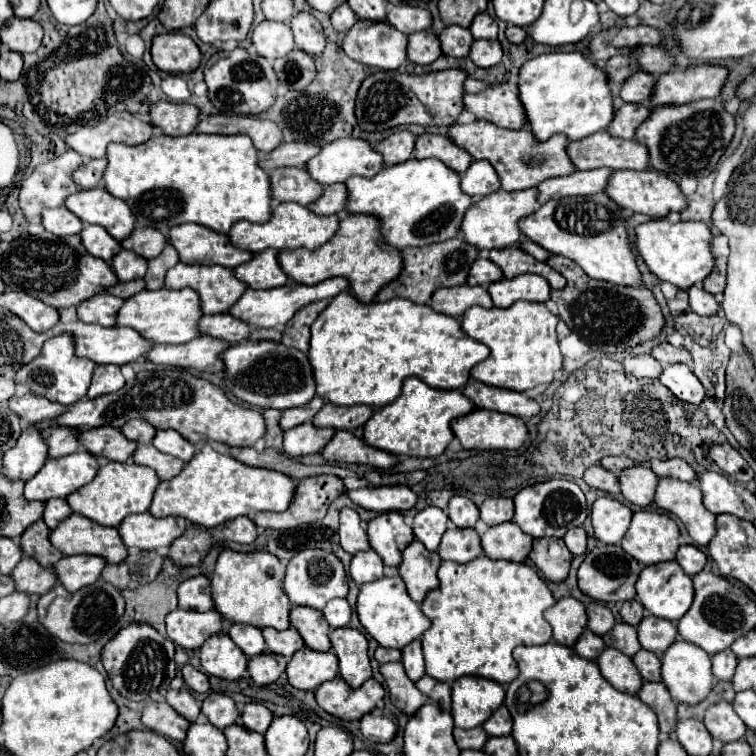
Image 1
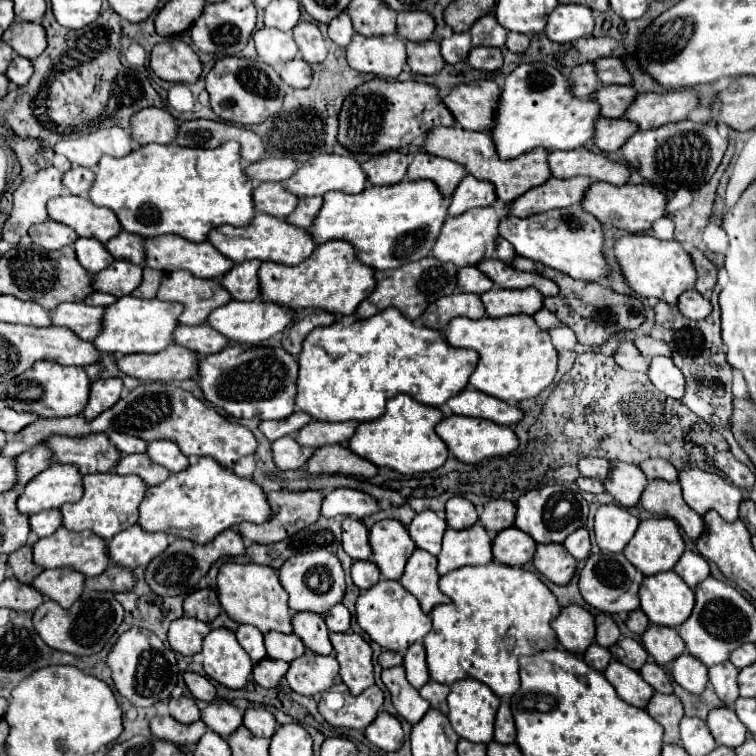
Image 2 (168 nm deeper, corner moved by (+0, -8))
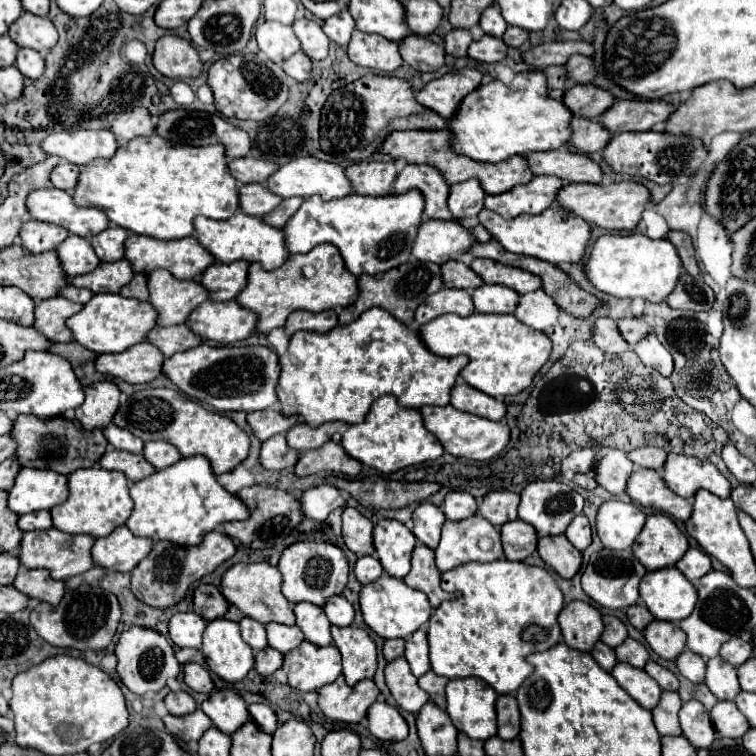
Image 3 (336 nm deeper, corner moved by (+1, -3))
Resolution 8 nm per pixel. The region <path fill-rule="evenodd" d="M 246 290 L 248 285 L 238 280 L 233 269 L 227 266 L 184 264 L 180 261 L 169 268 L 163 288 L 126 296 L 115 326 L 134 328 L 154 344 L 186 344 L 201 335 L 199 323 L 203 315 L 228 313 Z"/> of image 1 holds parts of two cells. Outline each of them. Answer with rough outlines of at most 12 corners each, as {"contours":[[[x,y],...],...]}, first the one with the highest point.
{"contours":[[[219,264],[169,268],[164,287],[198,292],[203,315],[228,313],[248,290]],[[191,288],[126,296],[116,327],[154,344],[201,335],[200,295]]]}

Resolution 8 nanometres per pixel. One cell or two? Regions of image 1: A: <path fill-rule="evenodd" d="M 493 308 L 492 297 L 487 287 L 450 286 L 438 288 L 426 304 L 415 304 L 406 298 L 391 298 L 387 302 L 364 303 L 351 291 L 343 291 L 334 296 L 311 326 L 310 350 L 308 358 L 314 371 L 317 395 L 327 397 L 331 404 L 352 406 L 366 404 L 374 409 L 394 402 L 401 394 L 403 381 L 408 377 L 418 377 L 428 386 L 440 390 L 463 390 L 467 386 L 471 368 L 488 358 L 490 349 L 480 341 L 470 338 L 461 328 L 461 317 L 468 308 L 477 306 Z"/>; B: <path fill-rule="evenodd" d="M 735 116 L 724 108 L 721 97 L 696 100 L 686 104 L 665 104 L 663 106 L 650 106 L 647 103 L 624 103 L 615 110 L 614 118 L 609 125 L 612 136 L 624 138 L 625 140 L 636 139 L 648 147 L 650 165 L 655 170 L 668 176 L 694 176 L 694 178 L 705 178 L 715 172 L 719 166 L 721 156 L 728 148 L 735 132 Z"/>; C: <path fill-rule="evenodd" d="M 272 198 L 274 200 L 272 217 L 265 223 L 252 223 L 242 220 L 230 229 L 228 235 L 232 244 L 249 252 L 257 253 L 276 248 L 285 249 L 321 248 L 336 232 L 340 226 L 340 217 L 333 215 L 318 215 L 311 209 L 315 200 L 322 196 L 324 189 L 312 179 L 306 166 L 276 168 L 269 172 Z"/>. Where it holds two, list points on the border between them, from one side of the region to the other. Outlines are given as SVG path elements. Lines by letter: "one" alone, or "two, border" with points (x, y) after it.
A: two, border (428, 304), (431, 309), (452, 315), (459, 320)
B: two, border (651, 106), (649, 114), (637, 127), (634, 135), (635, 138)
C: two, border (274, 202), (294, 201), (310, 207)

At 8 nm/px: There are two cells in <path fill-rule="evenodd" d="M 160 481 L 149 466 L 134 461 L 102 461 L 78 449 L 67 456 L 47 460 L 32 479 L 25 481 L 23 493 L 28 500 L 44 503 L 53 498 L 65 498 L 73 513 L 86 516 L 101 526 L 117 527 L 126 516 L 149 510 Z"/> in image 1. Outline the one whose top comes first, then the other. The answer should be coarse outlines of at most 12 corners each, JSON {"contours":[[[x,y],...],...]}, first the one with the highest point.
{"contours":[[[83,449],[49,459],[24,497],[66,499],[92,482],[101,458]],[[103,461],[65,499],[117,527],[149,510],[161,478],[134,461]]]}

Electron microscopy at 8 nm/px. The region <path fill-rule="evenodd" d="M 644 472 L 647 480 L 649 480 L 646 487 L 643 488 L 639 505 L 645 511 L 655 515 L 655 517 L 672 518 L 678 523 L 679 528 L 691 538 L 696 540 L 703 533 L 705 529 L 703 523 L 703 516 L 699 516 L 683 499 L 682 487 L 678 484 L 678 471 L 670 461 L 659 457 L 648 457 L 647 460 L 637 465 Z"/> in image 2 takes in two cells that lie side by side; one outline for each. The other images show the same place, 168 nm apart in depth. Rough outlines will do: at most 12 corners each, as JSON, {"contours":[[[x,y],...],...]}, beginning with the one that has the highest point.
{"contours":[[[648,457],[637,465],[647,480],[678,481],[670,461]],[[650,480],[639,505],[675,520],[691,540],[705,529],[678,482]]]}

